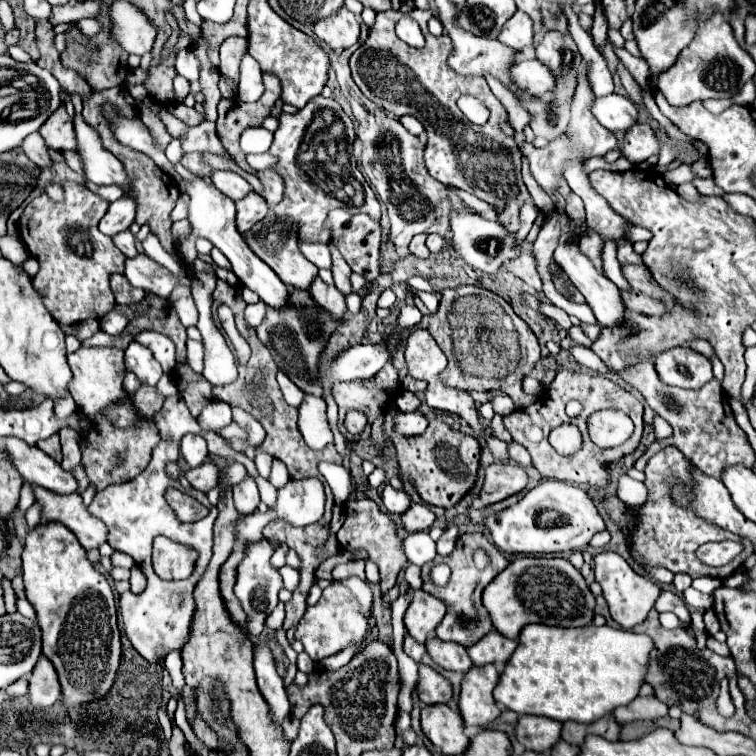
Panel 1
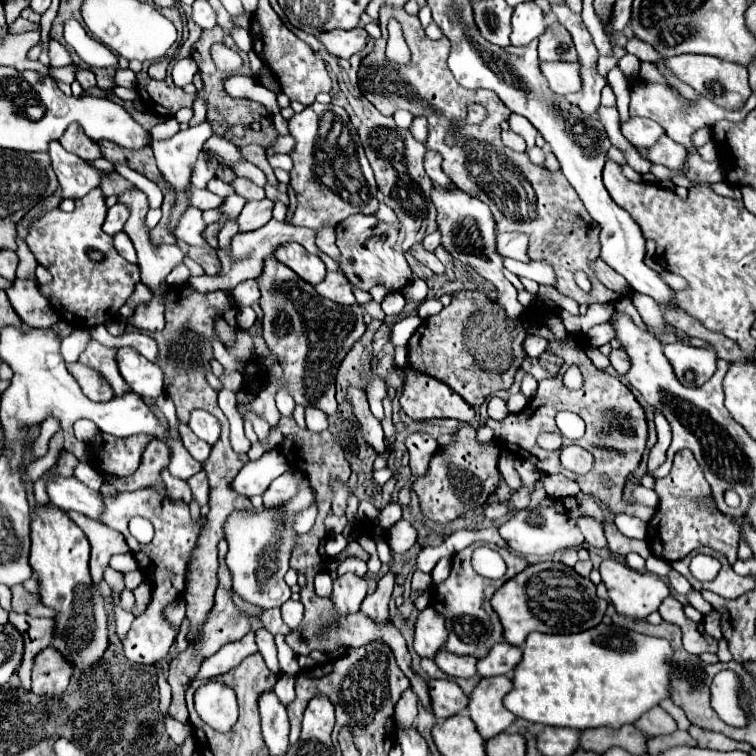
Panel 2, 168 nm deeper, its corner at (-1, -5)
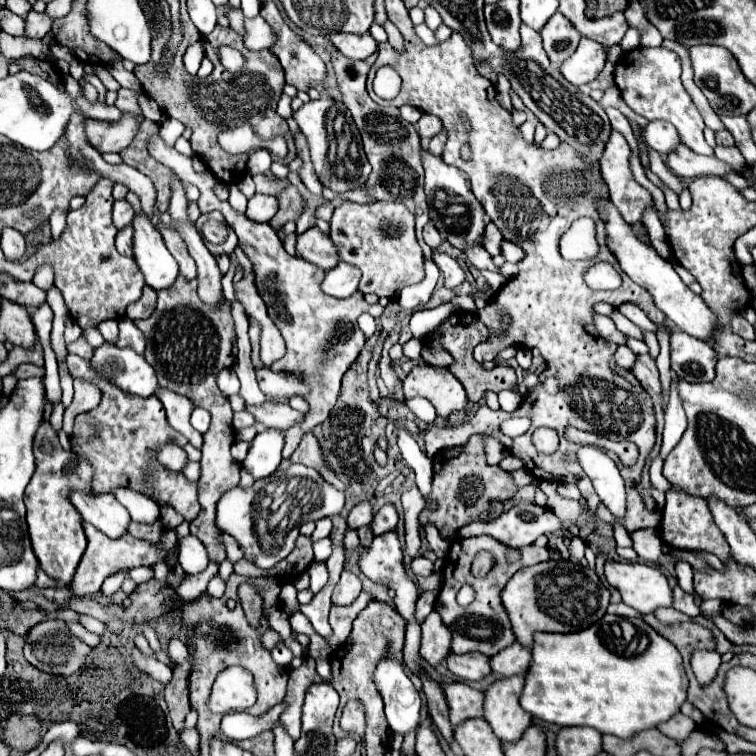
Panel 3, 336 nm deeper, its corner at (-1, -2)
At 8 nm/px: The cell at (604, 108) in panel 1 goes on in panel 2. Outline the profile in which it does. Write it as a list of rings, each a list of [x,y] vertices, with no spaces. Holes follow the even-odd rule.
[[[629,117],[627,121],[621,123],[621,133],[637,149],[647,149],[665,131],[663,131],[663,127],[659,127],[659,123],[655,123],[651,119],[645,119],[645,117]]]

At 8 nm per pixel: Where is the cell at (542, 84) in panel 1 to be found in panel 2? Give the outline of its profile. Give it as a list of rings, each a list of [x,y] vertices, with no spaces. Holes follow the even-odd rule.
[[[539,63],[543,77],[557,95],[567,95],[579,91],[579,63]]]

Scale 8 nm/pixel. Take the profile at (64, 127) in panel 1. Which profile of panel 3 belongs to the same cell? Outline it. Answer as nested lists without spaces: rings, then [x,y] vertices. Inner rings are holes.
[[[123,114],[119,122],[87,120],[85,132],[87,132],[87,138],[91,140],[91,144],[95,144],[95,148],[99,148],[101,154],[121,152],[123,148],[127,148],[133,142],[135,132],[139,130],[141,122],[143,122],[143,118],[133,116],[133,114]]]

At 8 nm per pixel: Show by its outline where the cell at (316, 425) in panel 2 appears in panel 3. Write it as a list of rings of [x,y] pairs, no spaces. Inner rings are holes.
[[[269,400],[259,406],[245,406],[245,410],[253,414],[255,420],[261,422],[263,426],[283,428],[283,430],[289,430],[293,424],[297,424],[303,418],[303,414],[293,410],[289,404],[275,404]]]

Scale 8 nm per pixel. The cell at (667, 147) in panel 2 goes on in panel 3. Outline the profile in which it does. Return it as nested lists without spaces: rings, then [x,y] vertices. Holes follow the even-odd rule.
[[[683,146],[679,152],[671,152],[667,156],[667,166],[679,178],[699,178],[699,176],[727,176],[735,172],[729,164],[717,160],[715,156],[701,156],[695,154],[691,148]]]

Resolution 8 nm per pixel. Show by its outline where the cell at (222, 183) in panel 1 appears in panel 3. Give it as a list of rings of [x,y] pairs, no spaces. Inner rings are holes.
[[[257,174],[257,176],[253,176],[253,180],[257,184],[257,192],[261,192],[261,194],[279,194],[289,184],[287,178],[273,180],[273,178],[265,176],[265,174]]]

